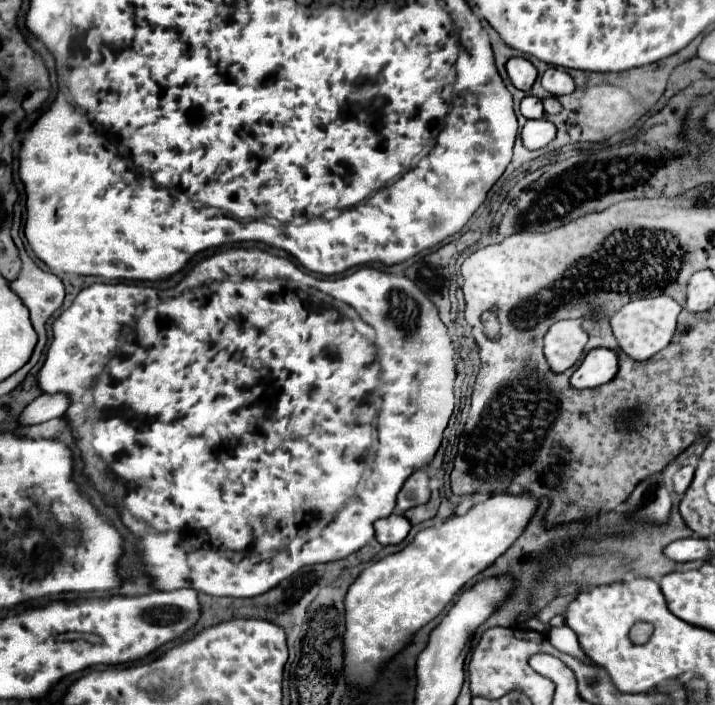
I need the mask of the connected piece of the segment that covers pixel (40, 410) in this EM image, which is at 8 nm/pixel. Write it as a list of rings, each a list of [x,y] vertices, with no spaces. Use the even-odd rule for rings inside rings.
[[[41,394],[37,400],[33,400],[21,414],[21,424],[41,424],[51,418],[65,416],[67,408],[71,406],[71,400],[67,394]]]

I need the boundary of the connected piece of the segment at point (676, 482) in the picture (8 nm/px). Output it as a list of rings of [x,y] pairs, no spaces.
[[[683,466],[677,474],[673,474],[673,486],[675,486],[677,494],[683,494],[689,488],[689,484],[693,480],[693,472],[695,472],[693,466]]]

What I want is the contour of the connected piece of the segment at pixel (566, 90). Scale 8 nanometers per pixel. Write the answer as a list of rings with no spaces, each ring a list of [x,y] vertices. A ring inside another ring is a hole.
[[[549,68],[543,78],[541,78],[541,84],[543,88],[551,94],[551,96],[565,96],[565,94],[571,94],[575,90],[575,84],[573,84],[573,78],[561,70],[561,68]]]

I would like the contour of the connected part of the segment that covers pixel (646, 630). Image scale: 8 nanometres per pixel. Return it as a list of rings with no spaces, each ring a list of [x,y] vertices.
[[[637,622],[637,624],[633,626],[633,630],[631,630],[631,640],[637,642],[637,644],[643,644],[643,642],[647,642],[647,638],[651,636],[651,632],[653,632],[651,624],[647,624],[647,622]]]

